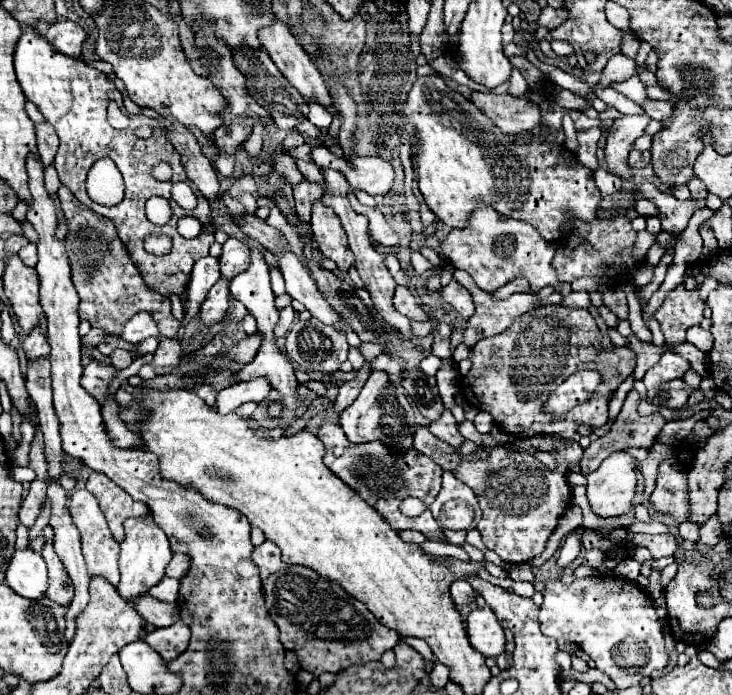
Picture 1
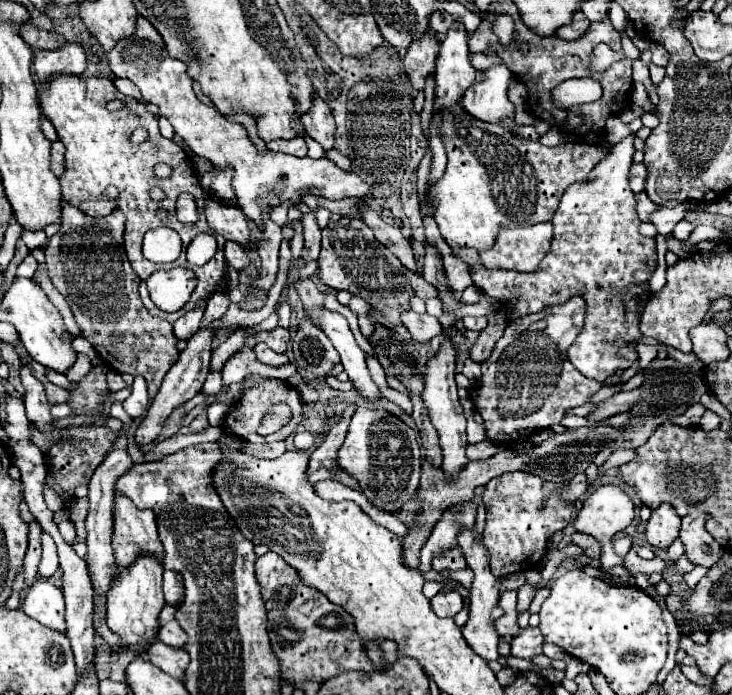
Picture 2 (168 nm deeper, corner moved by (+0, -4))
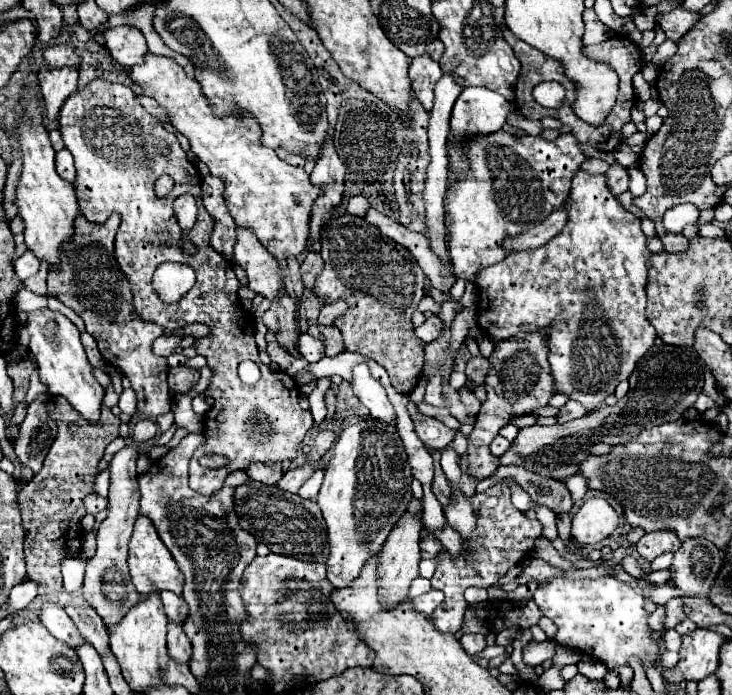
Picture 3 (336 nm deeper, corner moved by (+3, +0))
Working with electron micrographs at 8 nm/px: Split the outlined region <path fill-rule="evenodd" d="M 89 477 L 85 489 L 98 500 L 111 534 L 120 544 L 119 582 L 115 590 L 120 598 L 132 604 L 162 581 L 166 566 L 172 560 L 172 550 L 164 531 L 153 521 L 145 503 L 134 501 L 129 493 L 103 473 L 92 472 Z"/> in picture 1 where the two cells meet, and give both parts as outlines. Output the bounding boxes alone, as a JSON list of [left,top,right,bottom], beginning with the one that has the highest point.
[[85,472,151,543],[115,517,173,604]]

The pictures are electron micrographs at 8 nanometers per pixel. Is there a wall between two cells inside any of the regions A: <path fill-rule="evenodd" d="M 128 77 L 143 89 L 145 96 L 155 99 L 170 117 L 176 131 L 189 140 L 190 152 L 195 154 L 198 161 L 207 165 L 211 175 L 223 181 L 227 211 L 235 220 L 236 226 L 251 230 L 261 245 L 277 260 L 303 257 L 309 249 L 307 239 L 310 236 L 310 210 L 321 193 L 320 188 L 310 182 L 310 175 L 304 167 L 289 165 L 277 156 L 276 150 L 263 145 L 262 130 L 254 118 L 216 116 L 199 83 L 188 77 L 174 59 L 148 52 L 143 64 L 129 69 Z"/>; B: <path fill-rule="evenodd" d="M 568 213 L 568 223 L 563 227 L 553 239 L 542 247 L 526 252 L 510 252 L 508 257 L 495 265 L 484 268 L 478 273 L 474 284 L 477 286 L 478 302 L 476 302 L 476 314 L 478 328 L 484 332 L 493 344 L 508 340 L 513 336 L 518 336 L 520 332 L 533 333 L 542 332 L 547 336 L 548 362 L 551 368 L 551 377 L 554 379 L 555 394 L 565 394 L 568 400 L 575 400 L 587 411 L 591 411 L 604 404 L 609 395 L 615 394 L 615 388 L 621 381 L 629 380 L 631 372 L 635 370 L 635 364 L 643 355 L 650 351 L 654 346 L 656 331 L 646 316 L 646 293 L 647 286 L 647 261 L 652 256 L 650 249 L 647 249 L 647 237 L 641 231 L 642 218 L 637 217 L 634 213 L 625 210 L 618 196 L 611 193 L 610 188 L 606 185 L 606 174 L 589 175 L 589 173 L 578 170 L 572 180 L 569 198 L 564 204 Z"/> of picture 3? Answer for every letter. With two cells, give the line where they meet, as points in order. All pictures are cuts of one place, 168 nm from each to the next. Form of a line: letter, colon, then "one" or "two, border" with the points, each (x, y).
A: one
B: one

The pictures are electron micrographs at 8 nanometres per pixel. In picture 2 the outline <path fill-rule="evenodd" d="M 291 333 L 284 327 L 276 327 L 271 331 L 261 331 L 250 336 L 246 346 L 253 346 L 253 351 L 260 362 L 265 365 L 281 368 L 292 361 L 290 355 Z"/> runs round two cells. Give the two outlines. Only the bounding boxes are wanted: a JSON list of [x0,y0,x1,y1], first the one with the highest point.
[[246,327,291,354],[253,342,292,368]]

